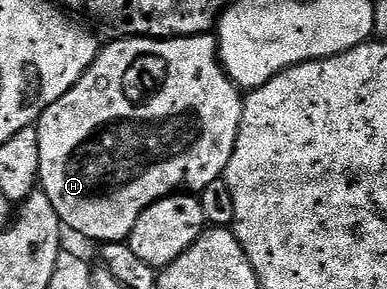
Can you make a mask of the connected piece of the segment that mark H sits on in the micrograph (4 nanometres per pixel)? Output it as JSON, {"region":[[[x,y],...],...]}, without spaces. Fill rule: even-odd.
{"region":[[[213,34],[203,36],[174,36],[172,38],[150,38],[148,36],[130,36],[113,38],[109,45],[102,47],[93,60],[93,65],[85,71],[37,121],[35,127],[39,134],[39,181],[40,191],[51,198],[51,206],[55,206],[55,214],[62,225],[89,240],[102,240],[105,244],[117,244],[128,241],[131,230],[139,218],[139,214],[156,200],[188,190],[200,194],[211,182],[222,179],[227,162],[231,162],[231,154],[235,150],[235,138],[239,134],[239,122],[243,114],[243,92],[233,83],[233,79],[225,73],[221,65],[221,57],[217,54],[217,37]]]}

